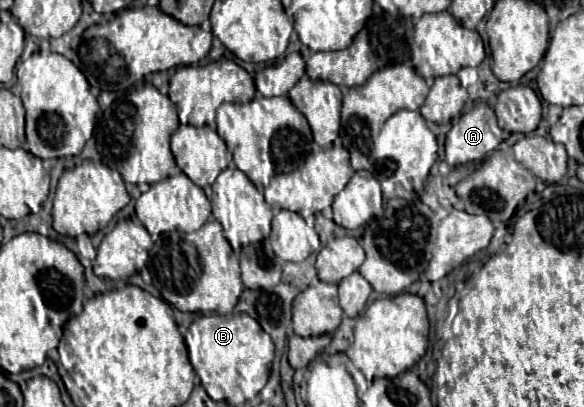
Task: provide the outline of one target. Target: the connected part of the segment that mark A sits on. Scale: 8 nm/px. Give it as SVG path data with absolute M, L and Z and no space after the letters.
M476 102L474 108L470 112L462 114L460 120L448 132L448 136L446 136L446 162L450 166L458 166L458 164L482 160L488 152L498 148L502 138L504 138L504 134L496 122L494 110L486 102Z

